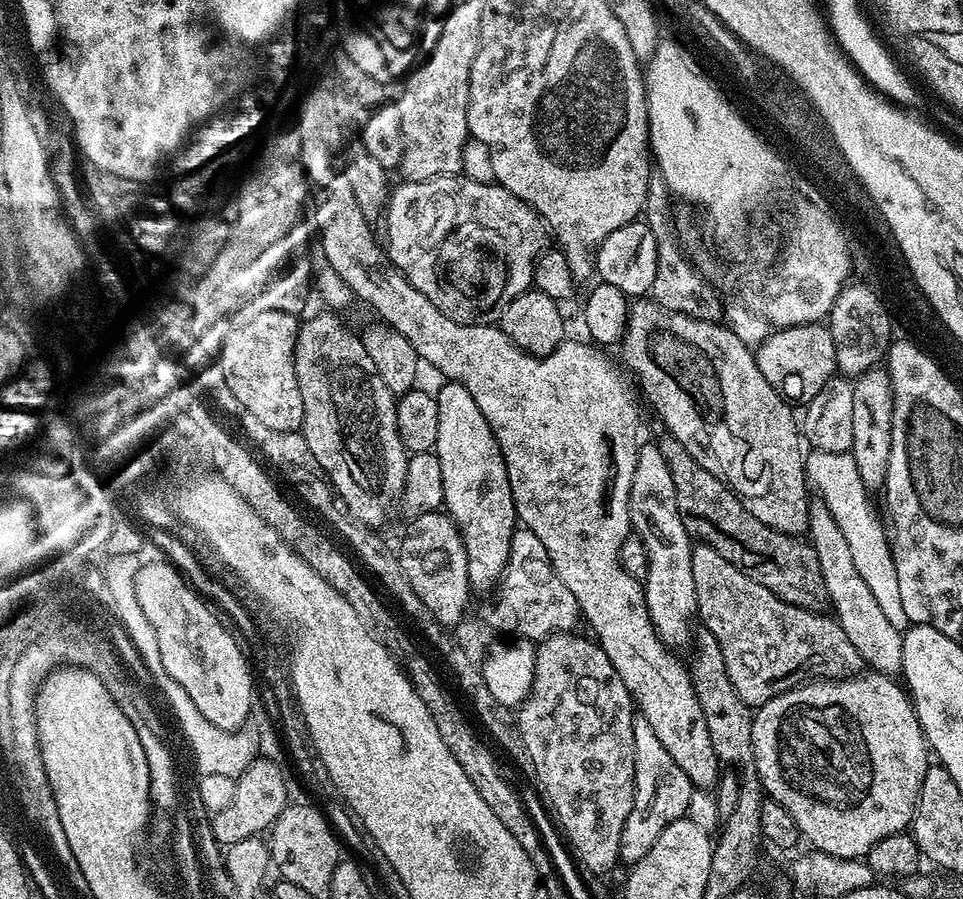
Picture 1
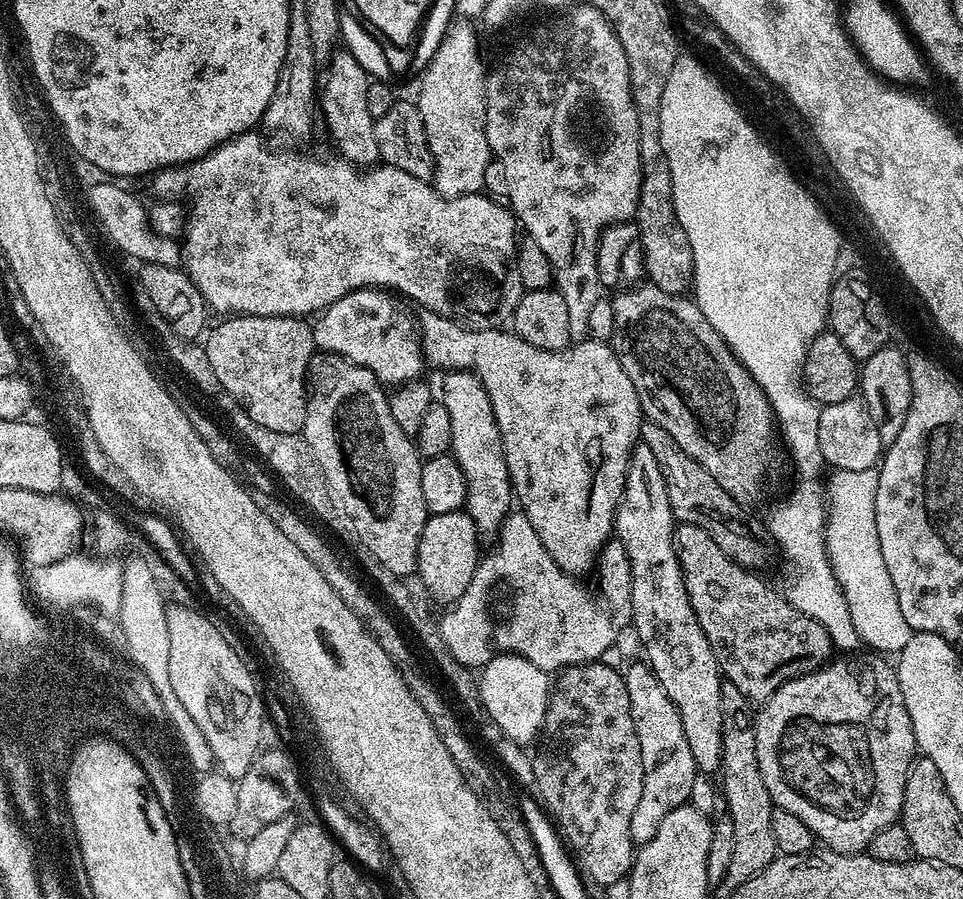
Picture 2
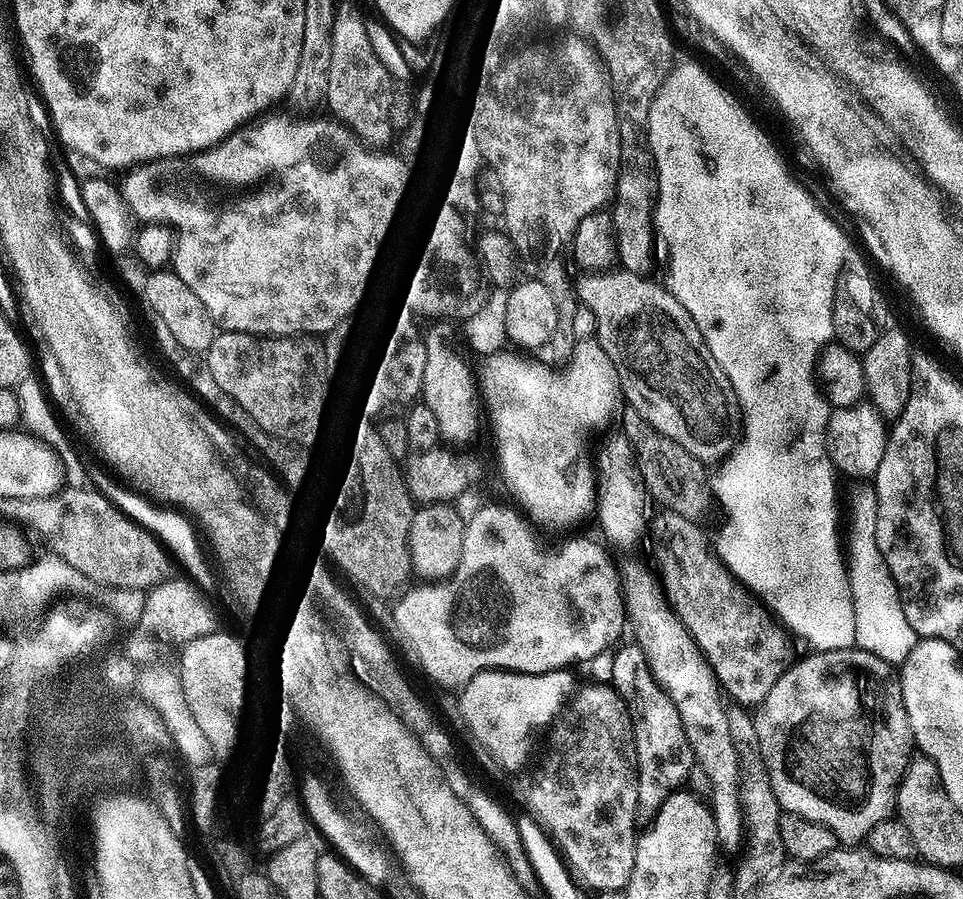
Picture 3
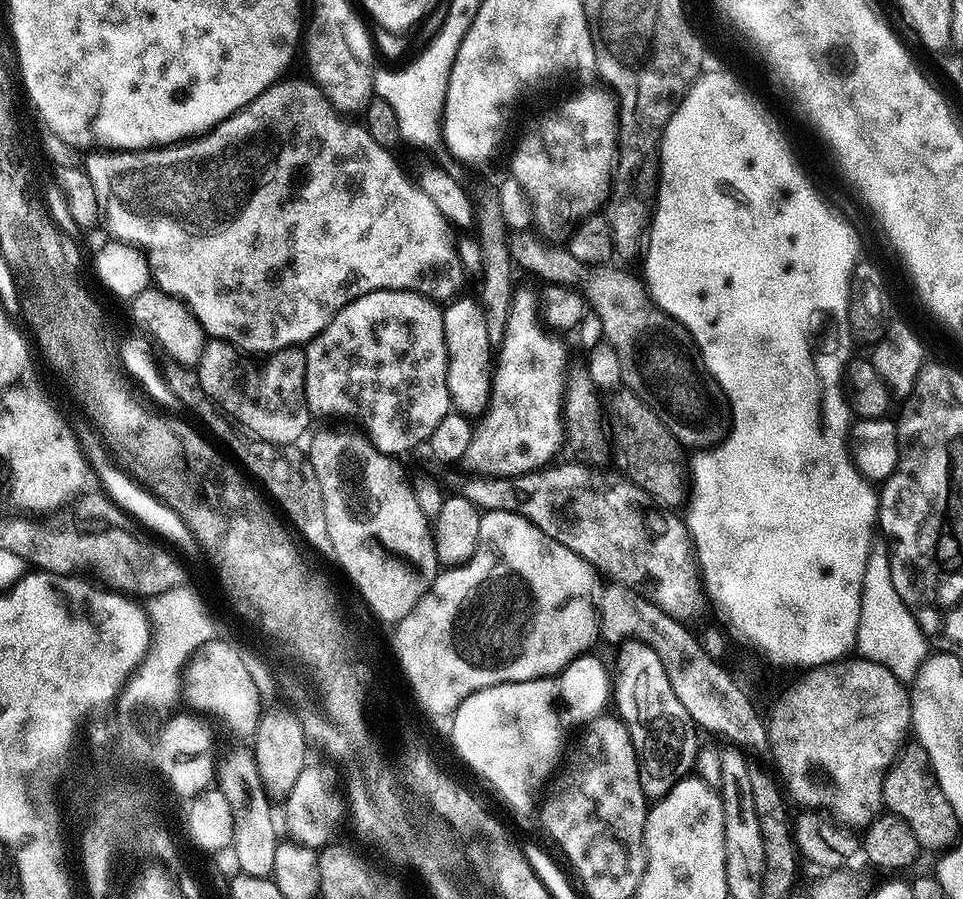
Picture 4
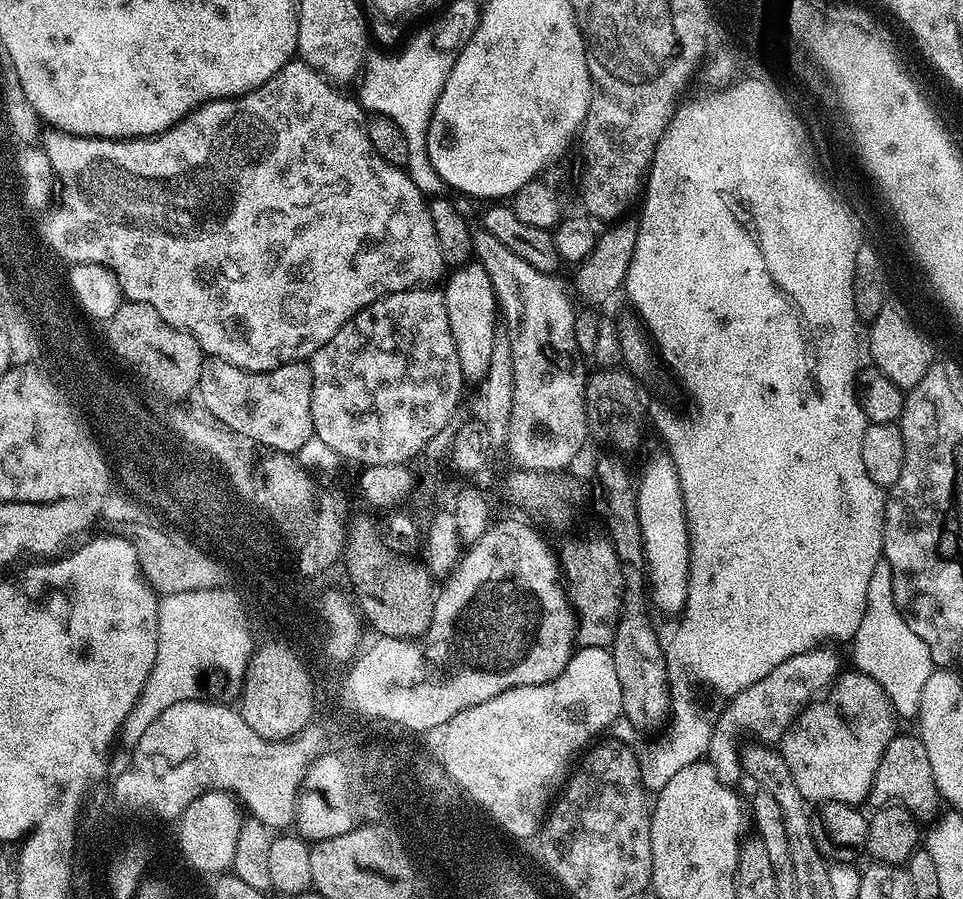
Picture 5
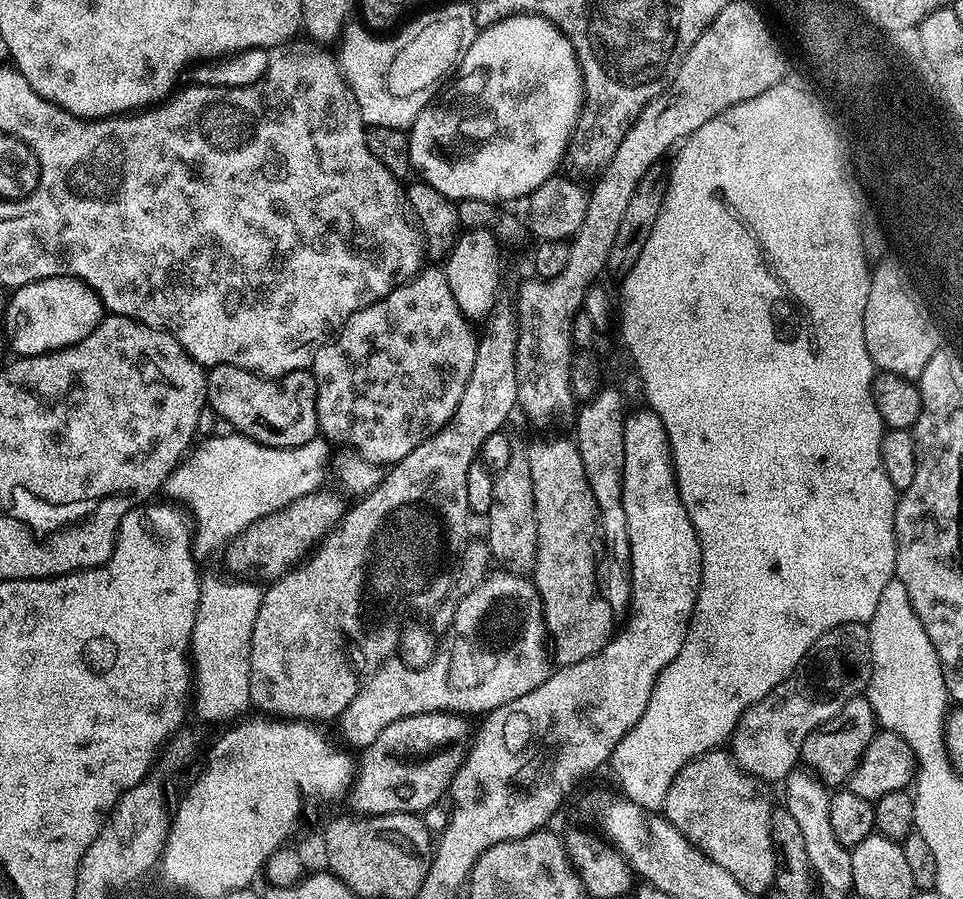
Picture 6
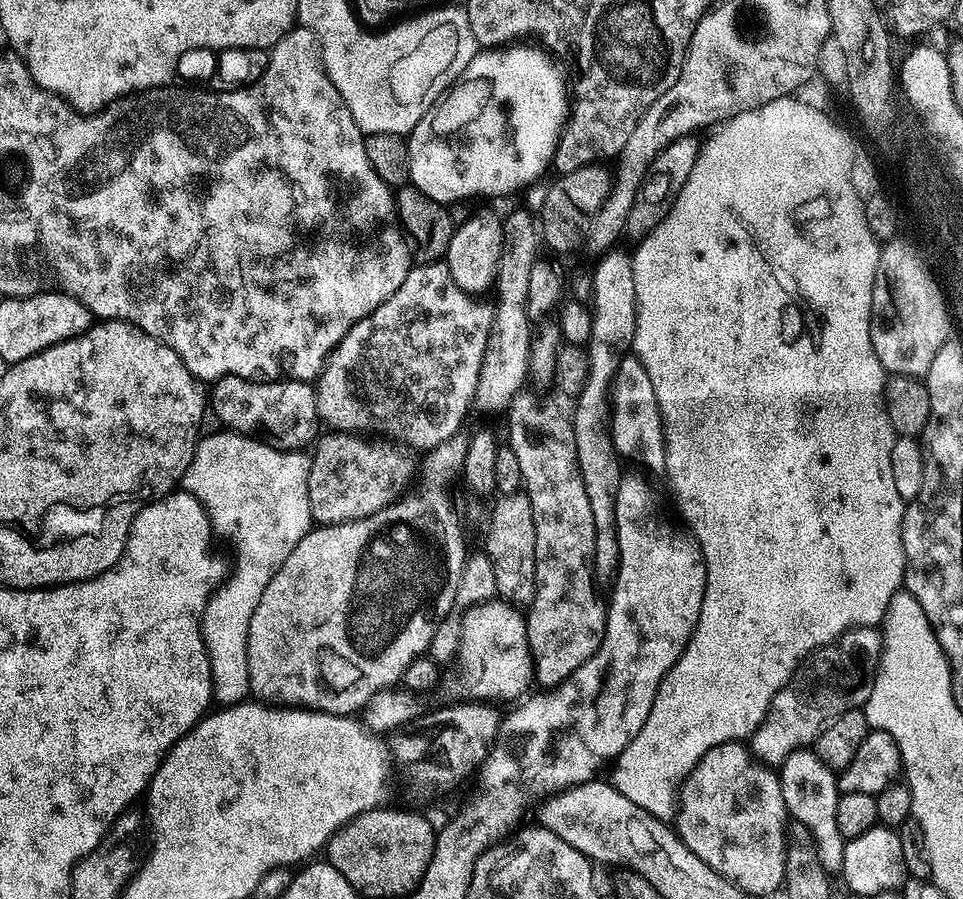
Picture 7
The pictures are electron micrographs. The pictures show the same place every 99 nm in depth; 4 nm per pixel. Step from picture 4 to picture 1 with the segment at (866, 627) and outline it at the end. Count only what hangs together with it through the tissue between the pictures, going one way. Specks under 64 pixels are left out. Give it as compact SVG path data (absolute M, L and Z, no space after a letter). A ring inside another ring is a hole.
M809 451L804 461L804 470L811 487L820 491L819 499L830 510L834 522L838 522L850 546L854 566L870 588L870 594L874 594L874 602L878 602L878 607L890 626L907 629L909 622L906 610L902 610L902 598L898 598L898 570L894 570L890 540L885 529L884 532L880 529L880 524L872 513L872 506L868 502L870 493L862 486L862 477L858 474L858 465L854 463L852 453Z

